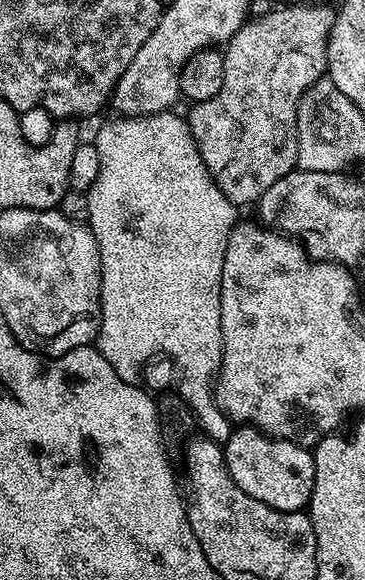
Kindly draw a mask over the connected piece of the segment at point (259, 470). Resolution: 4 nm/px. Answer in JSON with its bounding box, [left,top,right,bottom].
[223,425,315,511]

